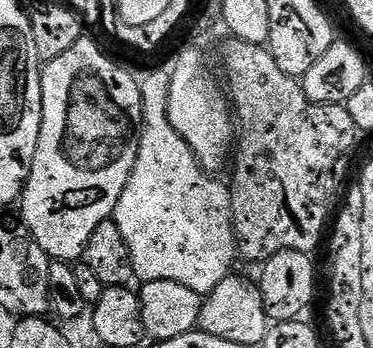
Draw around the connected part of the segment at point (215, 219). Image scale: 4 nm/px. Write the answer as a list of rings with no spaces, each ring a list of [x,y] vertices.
[[[164,70],[141,77],[140,87],[142,126],[138,137],[136,166],[128,178],[128,184],[124,186],[124,192],[120,194],[120,202],[116,202],[112,219],[120,234],[124,234],[124,242],[128,242],[134,274],[139,281],[180,282],[180,286],[188,286],[188,290],[205,294],[220,286],[220,282],[231,275],[233,268],[230,267],[236,261],[230,190],[225,183],[221,184],[218,178],[198,165],[196,154],[192,154],[188,142],[176,134],[168,118],[170,72]]]

